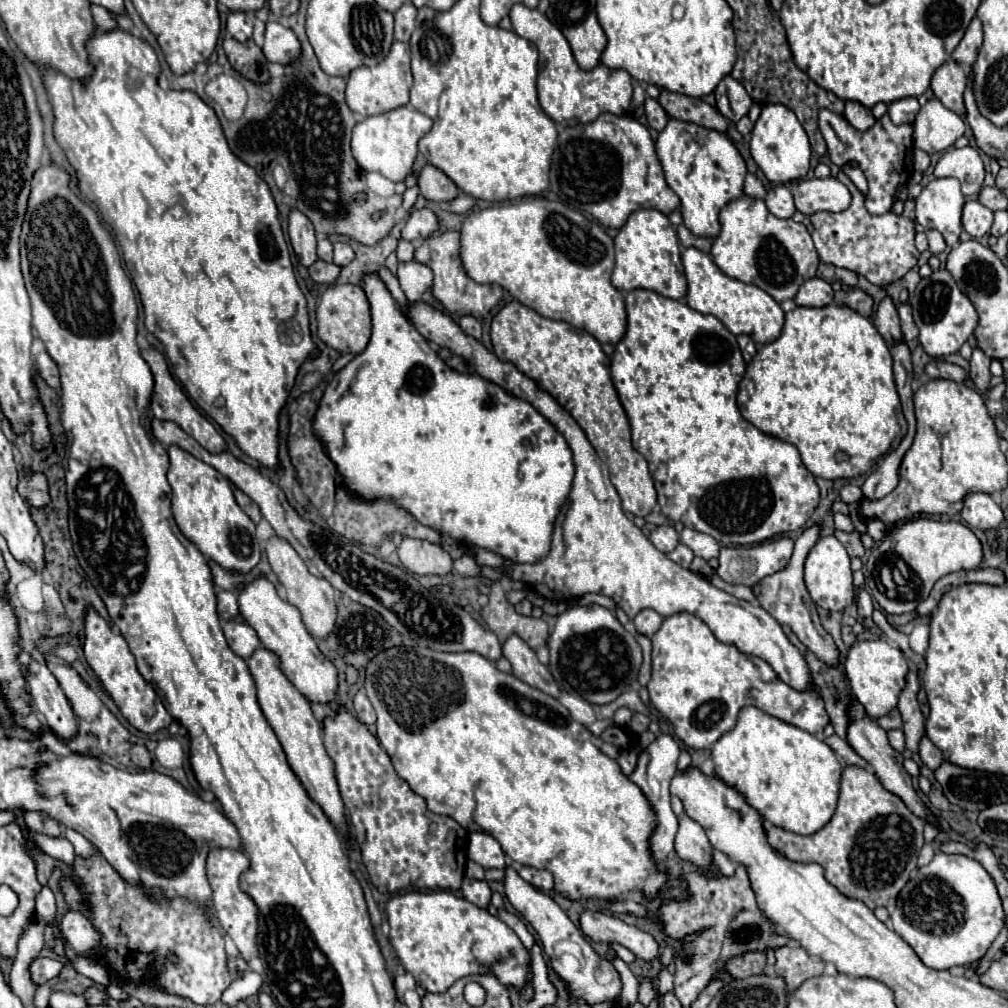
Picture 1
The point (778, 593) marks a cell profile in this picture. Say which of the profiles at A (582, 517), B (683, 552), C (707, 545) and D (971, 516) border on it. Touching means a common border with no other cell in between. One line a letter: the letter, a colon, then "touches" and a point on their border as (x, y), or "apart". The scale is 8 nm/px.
A: touches (770, 614)
B: apart
C: apart
D: apart

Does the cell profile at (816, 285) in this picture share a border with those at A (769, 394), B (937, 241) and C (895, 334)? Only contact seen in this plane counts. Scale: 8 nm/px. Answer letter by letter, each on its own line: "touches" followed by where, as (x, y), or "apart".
A: touches (812, 306)
B: apart
C: apart

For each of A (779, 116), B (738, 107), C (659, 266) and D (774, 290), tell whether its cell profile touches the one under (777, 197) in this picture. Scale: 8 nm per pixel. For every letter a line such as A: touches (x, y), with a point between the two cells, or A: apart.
A: touches (780, 183)
B: apart
C: apart
D: touches (772, 213)

